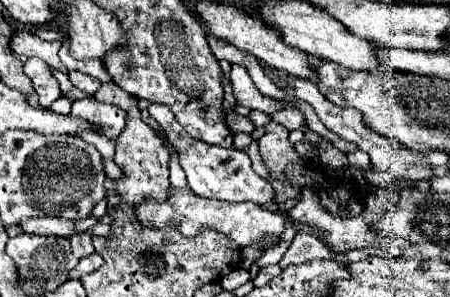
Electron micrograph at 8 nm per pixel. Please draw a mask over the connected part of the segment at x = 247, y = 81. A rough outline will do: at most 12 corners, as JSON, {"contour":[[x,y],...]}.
{"contour":[[232,64],[236,104],[268,114],[284,108],[260,94],[244,66]]}

